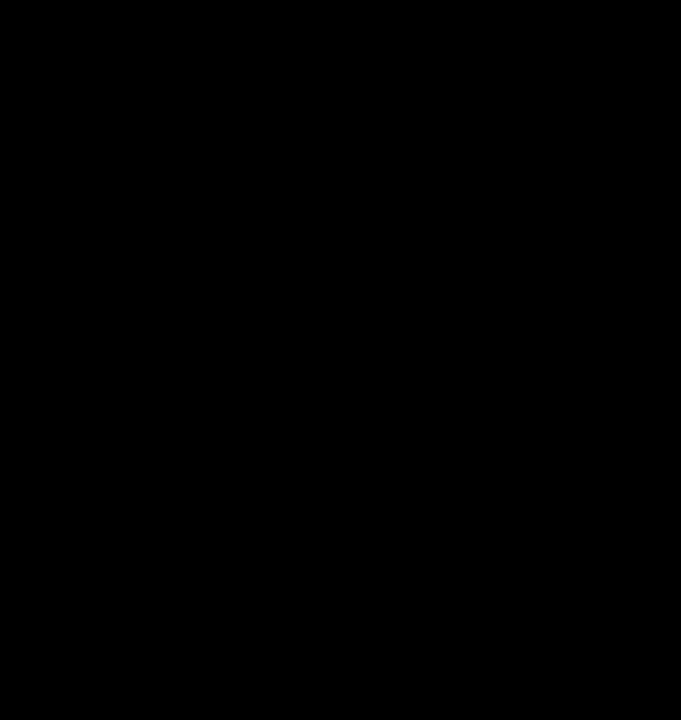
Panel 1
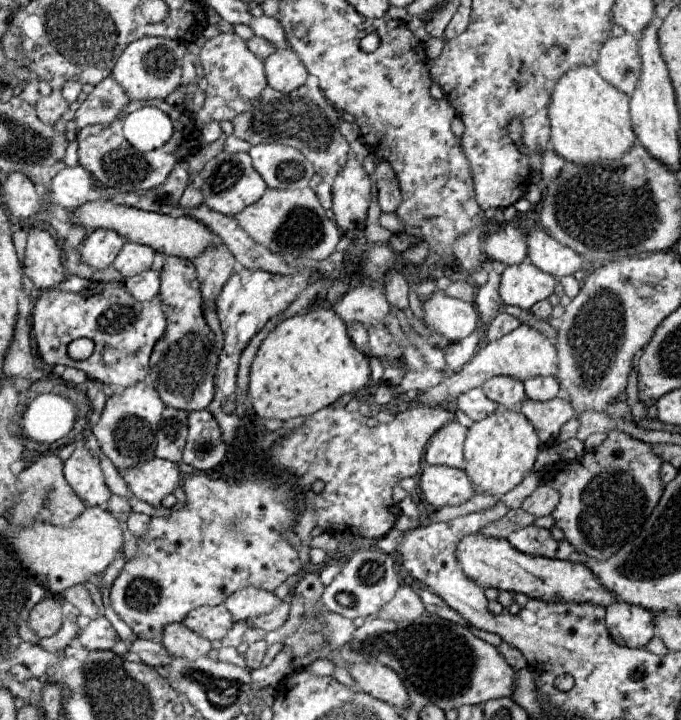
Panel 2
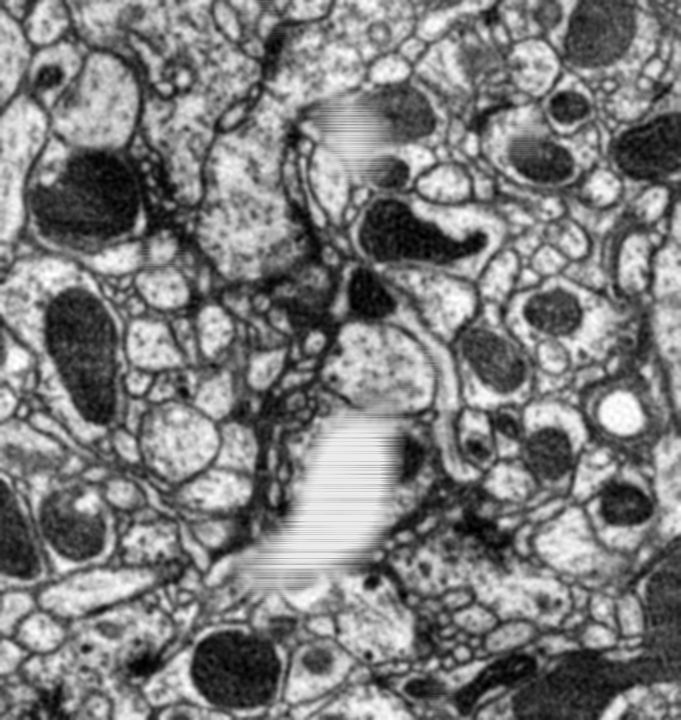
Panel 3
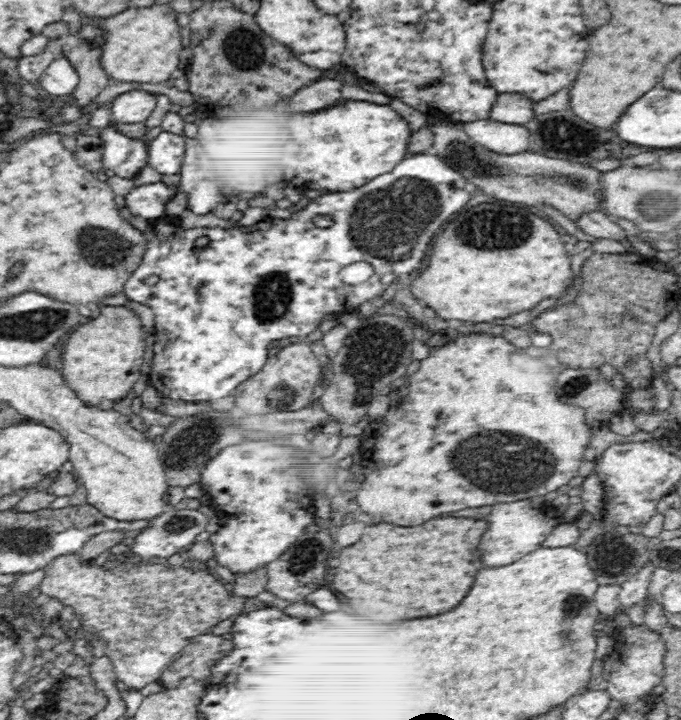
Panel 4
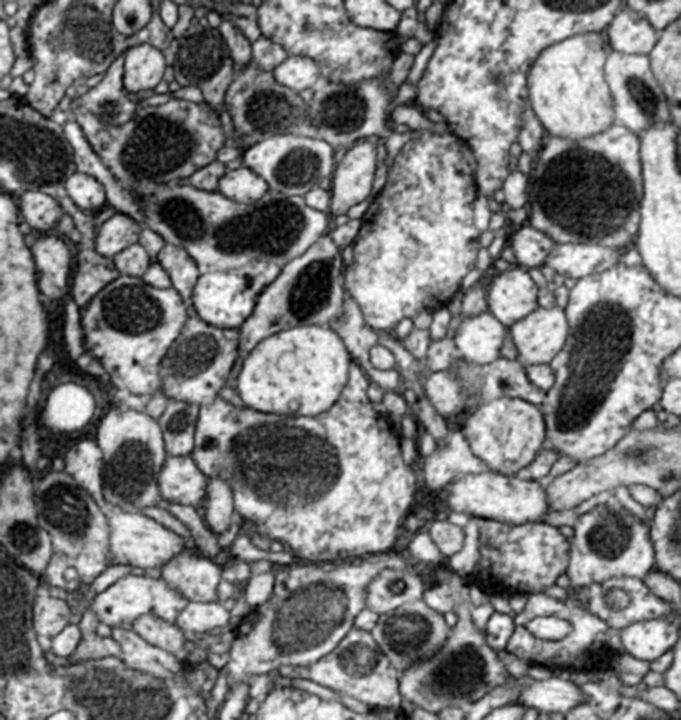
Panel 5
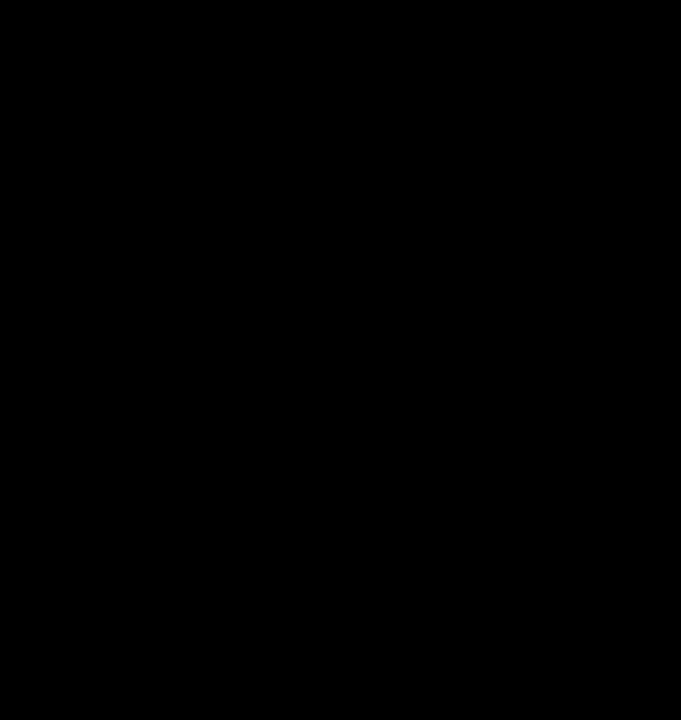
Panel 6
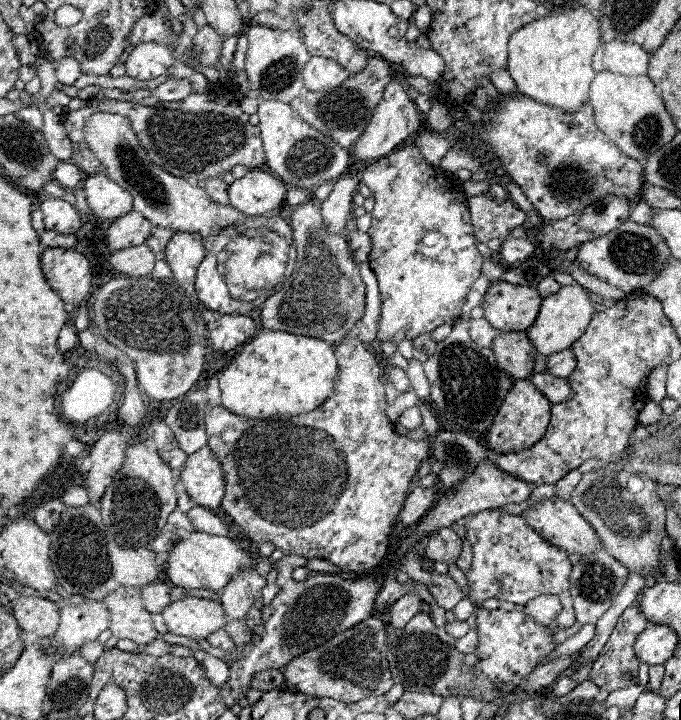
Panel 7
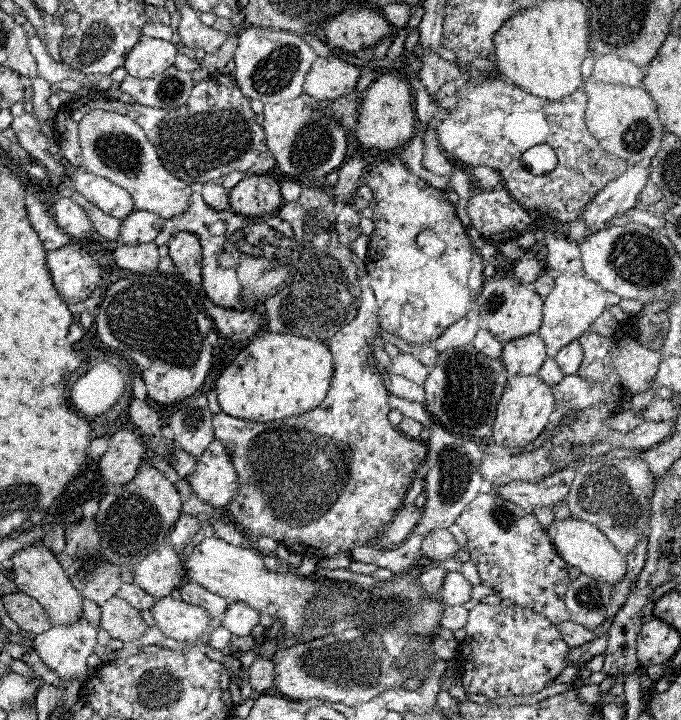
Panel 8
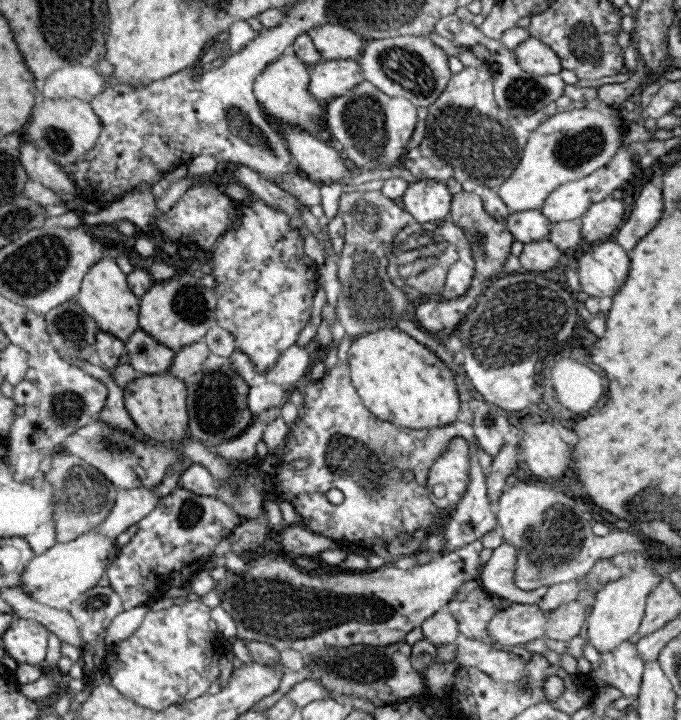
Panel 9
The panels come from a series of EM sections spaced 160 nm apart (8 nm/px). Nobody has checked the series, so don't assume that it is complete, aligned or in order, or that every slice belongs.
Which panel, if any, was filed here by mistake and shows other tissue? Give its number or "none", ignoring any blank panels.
4

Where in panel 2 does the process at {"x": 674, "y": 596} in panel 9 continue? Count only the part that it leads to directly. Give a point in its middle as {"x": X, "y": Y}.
{"x": 46, "y": 619}

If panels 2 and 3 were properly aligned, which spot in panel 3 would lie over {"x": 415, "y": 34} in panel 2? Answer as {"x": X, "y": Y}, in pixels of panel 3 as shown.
{"x": 265, "y": 34}

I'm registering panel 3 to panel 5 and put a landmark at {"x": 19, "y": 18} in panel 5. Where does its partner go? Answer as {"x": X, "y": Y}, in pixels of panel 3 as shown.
{"x": 661, "y": 18}

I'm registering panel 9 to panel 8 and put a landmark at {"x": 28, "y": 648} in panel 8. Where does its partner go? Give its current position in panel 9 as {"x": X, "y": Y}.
{"x": 652, "y": 648}

